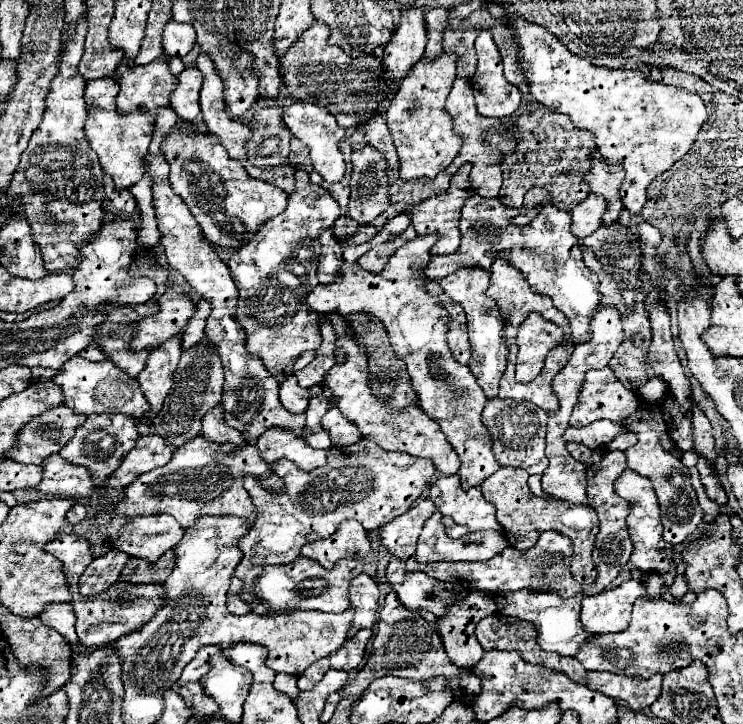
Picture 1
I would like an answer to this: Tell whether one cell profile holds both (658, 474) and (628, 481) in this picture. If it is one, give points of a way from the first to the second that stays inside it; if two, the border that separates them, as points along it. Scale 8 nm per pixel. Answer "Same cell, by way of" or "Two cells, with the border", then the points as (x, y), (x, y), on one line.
Two cells, with the border (628, 469), (631, 469), (638, 475), (645, 476), (645, 478), (648, 478), (653, 483), (653, 488), (659, 501), (661, 522), (664, 529)

